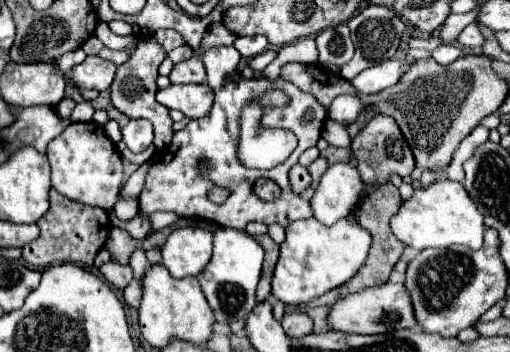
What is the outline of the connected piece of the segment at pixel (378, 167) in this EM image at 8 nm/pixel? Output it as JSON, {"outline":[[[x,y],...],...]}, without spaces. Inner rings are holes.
{"outline":[[[376,114],[360,130],[360,134],[354,138],[354,156],[358,160],[358,172],[366,184],[386,184],[386,182],[390,182],[392,174],[398,174],[402,178],[410,176],[410,172],[416,166],[412,150],[410,150],[408,142],[404,140],[398,124],[394,122],[394,118],[390,118],[386,114]]]}

